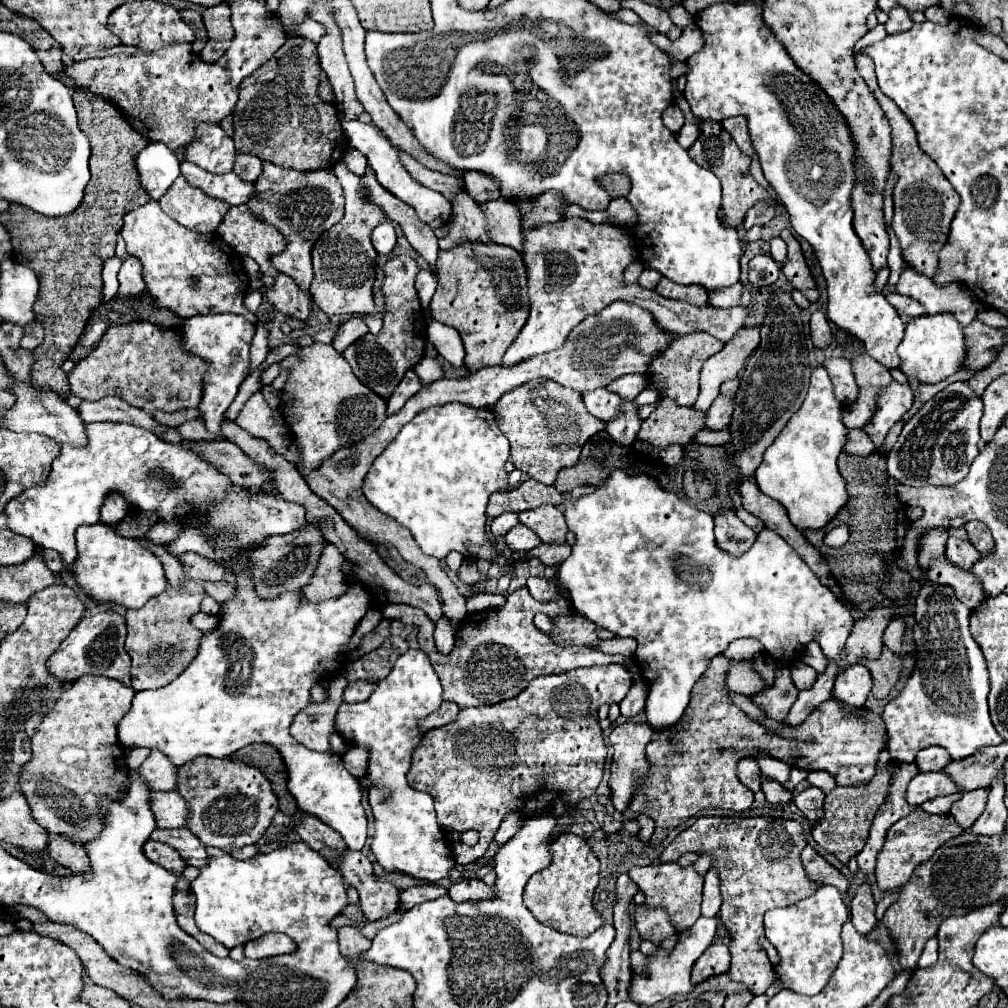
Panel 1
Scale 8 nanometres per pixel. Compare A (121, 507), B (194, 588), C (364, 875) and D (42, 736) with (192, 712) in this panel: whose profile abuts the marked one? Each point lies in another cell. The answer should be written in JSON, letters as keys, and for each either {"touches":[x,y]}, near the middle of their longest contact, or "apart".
{"A":{"touches":[104,503]},"B":{"touches":[180,673]},"C":{"touches":[352,848]},"D":{"touches":[120,721]}}

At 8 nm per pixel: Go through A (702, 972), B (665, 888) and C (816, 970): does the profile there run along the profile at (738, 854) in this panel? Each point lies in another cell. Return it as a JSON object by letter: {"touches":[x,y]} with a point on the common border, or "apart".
{"A":{"touches":[730,957]},"B":{"touches":[667,861]},"C":{"touches":[787,905]}}

